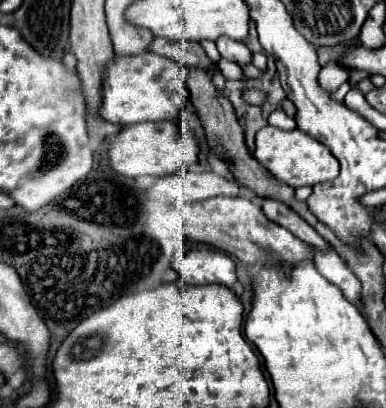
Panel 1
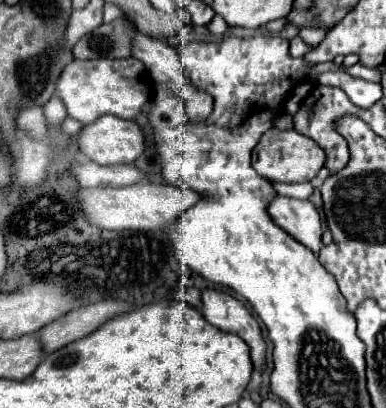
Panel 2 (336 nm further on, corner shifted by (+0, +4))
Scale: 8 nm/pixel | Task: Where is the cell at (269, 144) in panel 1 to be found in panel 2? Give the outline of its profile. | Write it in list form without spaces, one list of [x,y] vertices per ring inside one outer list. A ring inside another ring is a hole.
[[[270,129],[252,151],[252,167],[262,179],[270,183],[304,183],[312,181],[316,173],[324,167],[324,151],[312,139],[296,133],[294,129]]]

